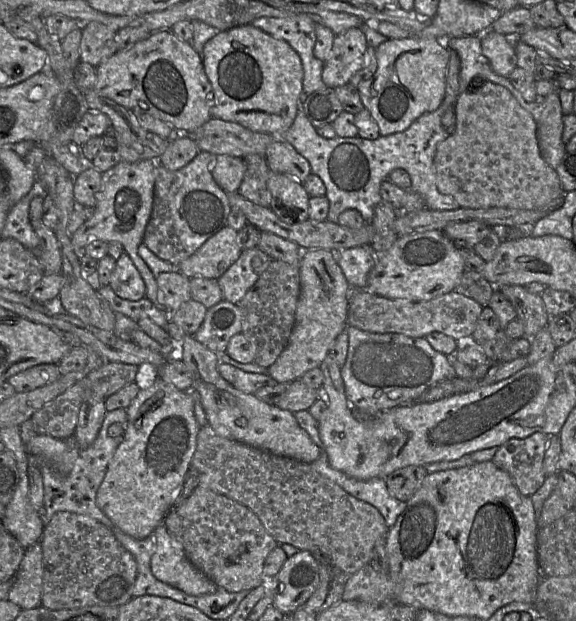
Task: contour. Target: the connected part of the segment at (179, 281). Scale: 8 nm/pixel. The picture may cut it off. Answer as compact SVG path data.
M178 270L156 275L158 301L170 312L177 310L184 302L191 300L190 278Z

